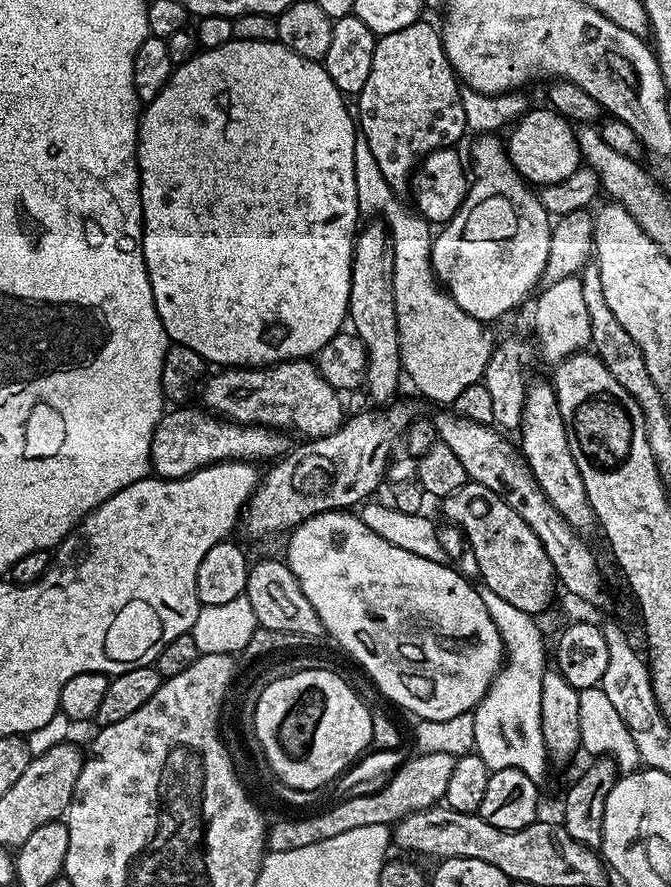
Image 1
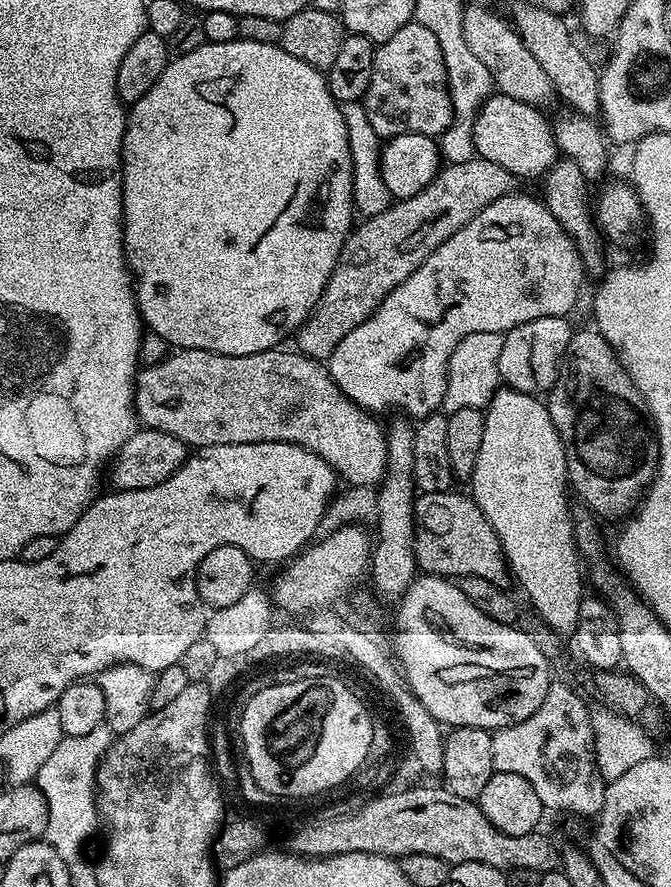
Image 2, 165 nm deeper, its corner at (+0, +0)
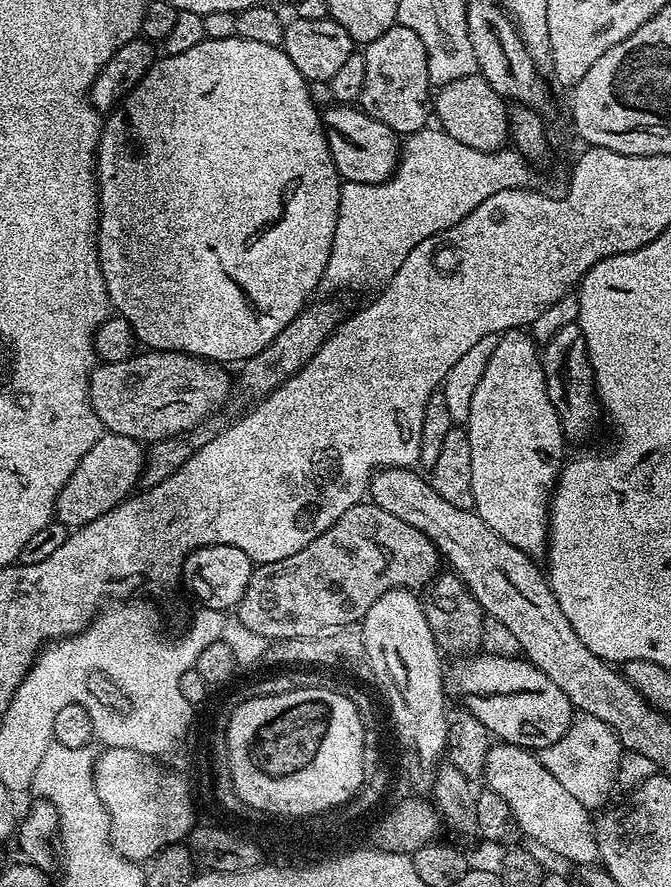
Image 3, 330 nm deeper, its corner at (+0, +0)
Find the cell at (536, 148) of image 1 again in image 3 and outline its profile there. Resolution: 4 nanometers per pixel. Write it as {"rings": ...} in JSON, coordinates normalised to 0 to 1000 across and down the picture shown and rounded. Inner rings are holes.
{"rings":[[[714,83],[654,96],[647,108],[647,131],[656,134],[651,135],[654,143],[671,151],[671,156],[683,156],[689,165],[706,165],[706,169],[720,171],[742,171],[759,161],[757,117]]]}

